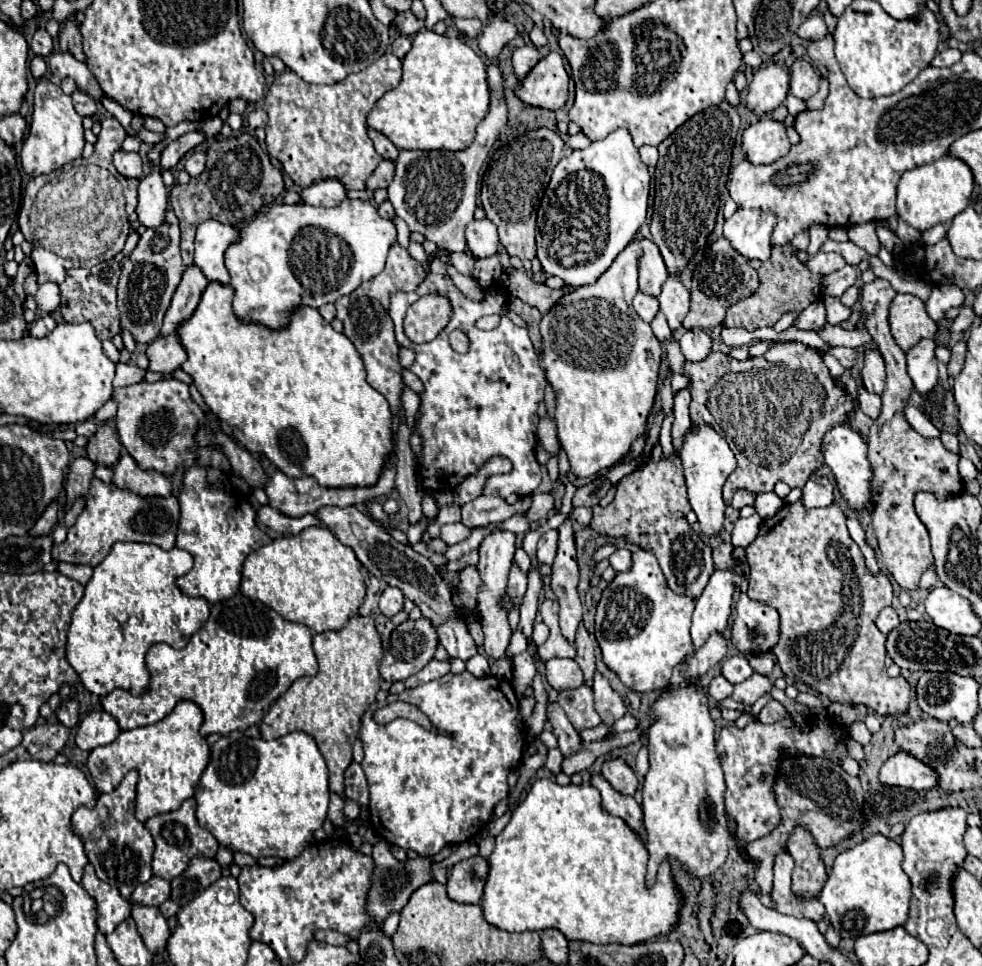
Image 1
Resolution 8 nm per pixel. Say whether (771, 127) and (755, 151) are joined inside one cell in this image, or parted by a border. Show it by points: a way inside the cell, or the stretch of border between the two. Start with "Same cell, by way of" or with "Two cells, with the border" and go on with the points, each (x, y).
Same cell, by way of (758, 136)

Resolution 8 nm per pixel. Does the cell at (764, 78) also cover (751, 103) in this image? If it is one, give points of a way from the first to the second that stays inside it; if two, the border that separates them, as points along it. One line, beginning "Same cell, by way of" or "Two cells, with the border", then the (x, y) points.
Same cell, by way of (761, 91)

